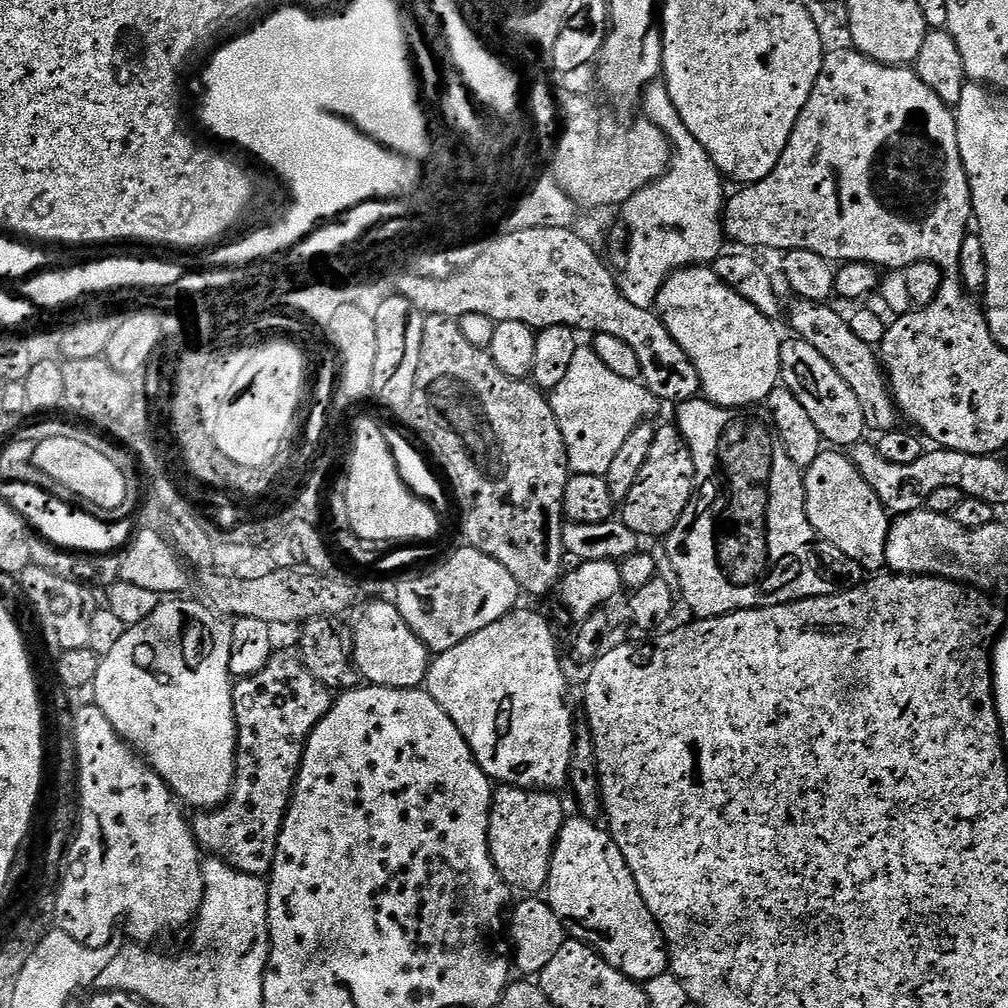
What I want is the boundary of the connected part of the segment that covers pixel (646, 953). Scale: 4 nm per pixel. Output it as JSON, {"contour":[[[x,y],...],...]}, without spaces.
{"contour":[[[579,814],[573,816],[573,820],[572,817],[565,819],[556,838],[546,887],[548,905],[564,923],[565,933],[571,939],[592,945],[602,959],[610,962],[610,966],[614,966],[630,979],[647,982],[667,973],[670,968],[670,953],[668,943],[664,941],[664,931],[654,918],[654,914],[650,914],[634,882],[634,874],[626,866],[626,858],[622,858],[622,850],[616,845],[615,835],[607,827],[599,828],[595,819],[585,818]]]}

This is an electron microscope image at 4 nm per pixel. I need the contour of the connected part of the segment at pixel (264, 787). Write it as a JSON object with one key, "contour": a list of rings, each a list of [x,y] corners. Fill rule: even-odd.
{"contour":[[[273,651],[272,656],[257,673],[235,681],[232,690],[232,701],[234,702],[236,730],[238,733],[238,763],[236,766],[236,780],[232,784],[232,795],[219,808],[201,811],[197,815],[200,817],[197,820],[193,819],[191,821],[192,833],[196,836],[197,844],[200,845],[205,853],[220,856],[230,866],[234,866],[246,874],[254,874],[255,876],[267,877],[271,873],[272,865],[276,862],[276,842],[280,839],[280,832],[284,828],[284,819],[288,813],[288,805],[291,804],[296,790],[296,776],[300,773],[300,763],[304,757],[304,748],[308,745],[308,736],[318,726],[318,722],[322,722],[322,718],[326,718],[326,714],[331,710],[334,703],[333,689],[326,687],[322,682],[318,682],[318,678],[310,672],[301,660],[301,657],[295,651],[292,652]]]}

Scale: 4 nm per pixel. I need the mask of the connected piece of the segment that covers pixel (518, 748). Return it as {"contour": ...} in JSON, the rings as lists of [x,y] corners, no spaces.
{"contour":[[[517,607],[486,630],[458,642],[454,650],[439,653],[428,665],[426,691],[458,726],[489,780],[527,790],[560,790],[568,784],[576,724],[568,705],[568,680],[560,665],[556,636],[542,613]]]}

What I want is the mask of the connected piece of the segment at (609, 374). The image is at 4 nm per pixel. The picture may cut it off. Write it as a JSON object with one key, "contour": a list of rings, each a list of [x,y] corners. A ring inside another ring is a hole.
{"contour":[[[581,346],[574,354],[566,378],[551,389],[550,403],[554,418],[562,430],[568,451],[568,466],[575,474],[607,477],[614,458],[622,450],[626,438],[656,412],[654,394],[640,380],[618,378],[614,370],[602,364],[602,358],[590,346]]]}

